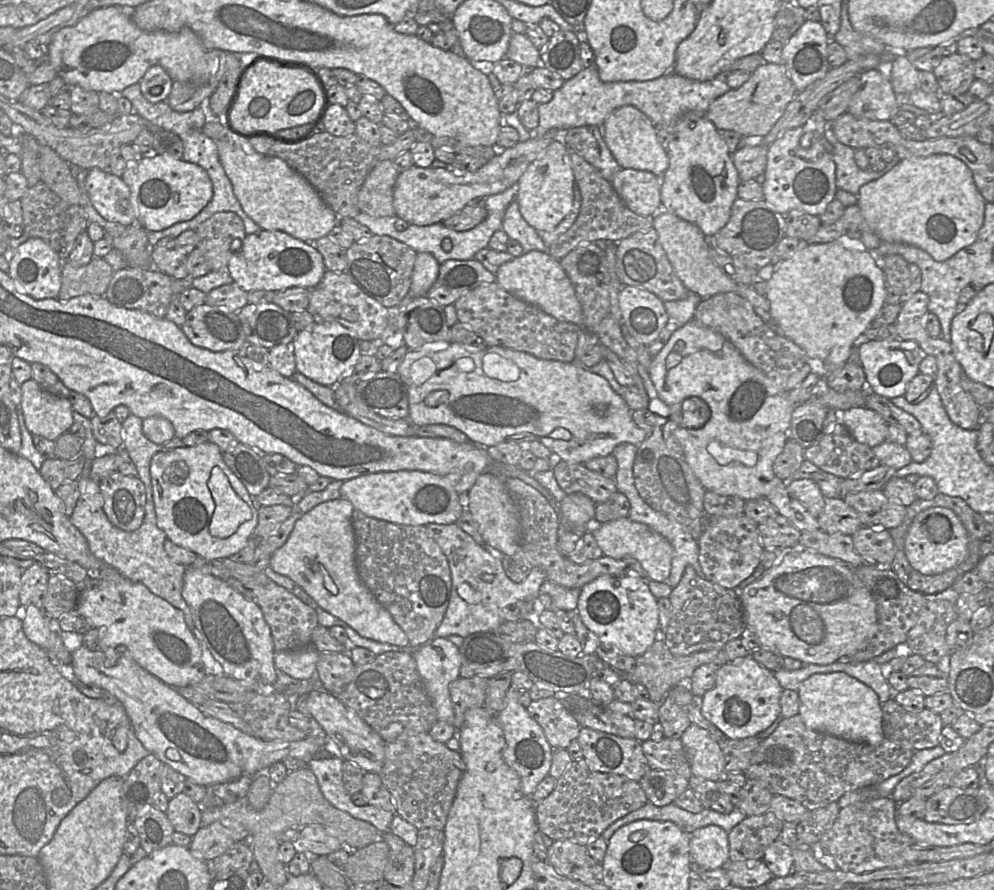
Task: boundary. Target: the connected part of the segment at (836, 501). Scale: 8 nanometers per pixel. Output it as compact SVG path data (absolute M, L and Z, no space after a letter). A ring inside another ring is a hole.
M826 498L824 509L817 518L819 530L828 534L854 534L862 523L857 512L843 498Z

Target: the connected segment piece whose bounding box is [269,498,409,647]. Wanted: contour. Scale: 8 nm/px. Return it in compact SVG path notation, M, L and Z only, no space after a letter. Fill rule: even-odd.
M338 498L318 504L301 515L294 524L287 541L270 556L269 567L285 575L310 595L322 609L347 623L361 637L400 647L409 645L404 631L393 620L390 613L377 601L361 580L356 567L356 541L352 527L352 503Z

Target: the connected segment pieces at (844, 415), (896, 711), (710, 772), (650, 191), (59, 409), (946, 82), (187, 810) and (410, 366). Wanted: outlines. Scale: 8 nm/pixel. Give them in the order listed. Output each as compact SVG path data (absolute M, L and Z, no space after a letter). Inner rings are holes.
M854 407L845 411L835 410L835 413L859 443L872 448L887 441L888 423L876 411L866 407Z
M893 698L882 704L882 728L885 739L912 751L938 746L943 727L940 715L930 709L924 708L921 712L911 713L899 705Z
M691 723L680 740L693 776L715 782L722 780L723 750L707 730Z
M622 168L610 183L629 210L652 216L661 205L662 178L648 171Z
M33 378L20 387L24 420L32 435L55 441L70 429L74 420L68 398L47 392Z
M959 53L943 57L932 71L938 81L940 93L965 94L975 80L974 62Z
M184 793L169 800L166 816L174 831L193 837L201 827L200 804Z
M435 342L425 344L419 349L408 350L403 361L400 363L397 373L402 377L408 388L409 415L408 420L413 425L445 424L463 432L469 441L475 443L476 447L495 446L499 443L527 443L537 441L542 443L552 452L549 458L552 462L555 459L574 463L584 464L586 461L612 454L613 449L621 443L630 443L639 446L646 438L646 432L639 428L633 421L631 410L622 396L617 394L609 385L608 381L583 367L578 362L564 363L554 360L543 360L525 352L520 352L504 347L474 347L461 343Z

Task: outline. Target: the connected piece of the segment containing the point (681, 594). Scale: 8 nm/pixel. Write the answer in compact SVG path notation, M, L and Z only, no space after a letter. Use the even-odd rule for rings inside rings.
M692 565L685 567L679 584L672 588L668 599L671 603L671 620L661 638L674 656L724 648L728 641L739 638L745 628L740 593L700 578Z

